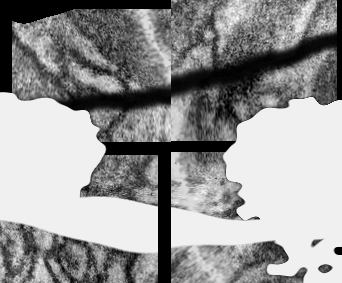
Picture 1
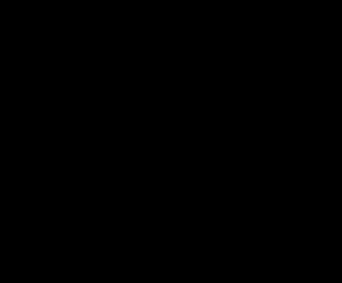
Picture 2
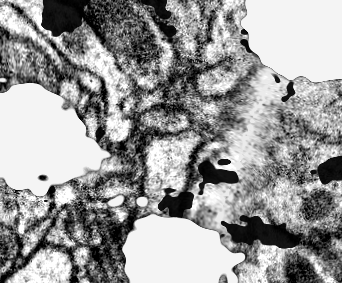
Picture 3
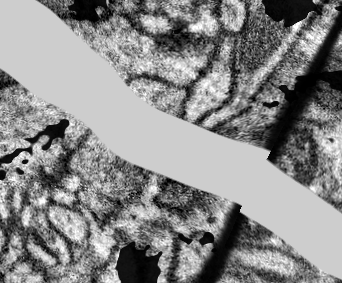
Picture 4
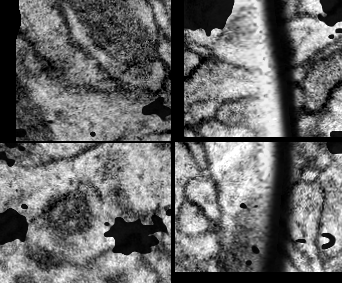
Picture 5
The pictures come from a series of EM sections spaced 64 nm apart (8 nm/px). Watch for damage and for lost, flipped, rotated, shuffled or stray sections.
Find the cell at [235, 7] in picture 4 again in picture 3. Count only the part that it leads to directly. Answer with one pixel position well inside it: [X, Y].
[216, 82]

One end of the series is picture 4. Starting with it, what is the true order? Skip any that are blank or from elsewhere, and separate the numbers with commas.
4, 1, 5, 3

